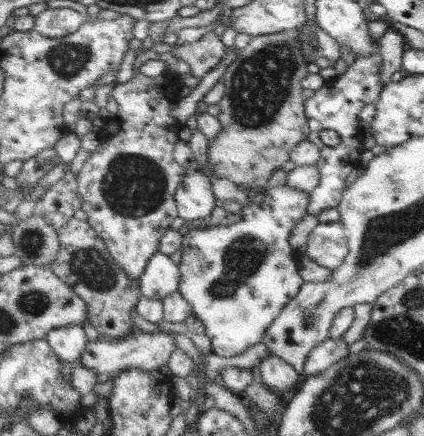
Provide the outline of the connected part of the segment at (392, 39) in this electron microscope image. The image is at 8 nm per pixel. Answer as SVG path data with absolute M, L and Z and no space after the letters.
M389 28L386 33L383 33L383 36L380 36L377 39L378 42L378 55L381 57L380 63L380 82L383 87L387 82L389 82L389 77L395 71L401 71L401 59L406 47L406 43L399 35L395 33L391 28Z

